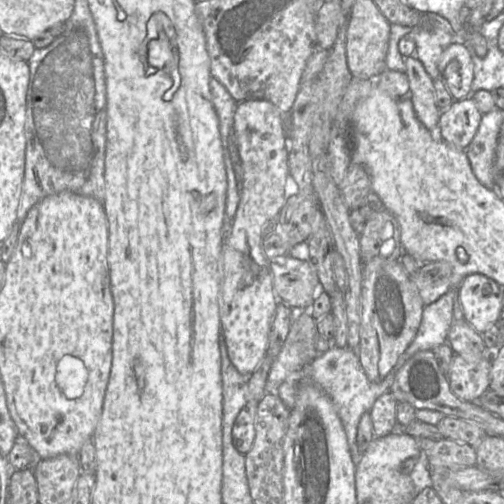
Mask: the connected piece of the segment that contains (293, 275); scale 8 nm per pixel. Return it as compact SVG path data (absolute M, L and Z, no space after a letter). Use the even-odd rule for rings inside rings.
M290 255L271 258L269 263L279 303L284 303L295 311L308 310L320 288L312 264Z

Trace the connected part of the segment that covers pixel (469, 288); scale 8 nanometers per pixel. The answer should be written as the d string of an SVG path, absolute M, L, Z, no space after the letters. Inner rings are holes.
M469 274L460 284L459 300L464 320L477 332L483 334L492 324L497 323L499 314L503 308L502 287L483 274Z

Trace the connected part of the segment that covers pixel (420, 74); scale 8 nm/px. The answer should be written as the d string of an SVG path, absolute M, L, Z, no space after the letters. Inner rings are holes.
M407 56L404 61L417 118L431 132L433 139L441 141L443 140L439 128L441 112L435 101L434 81L419 59Z

